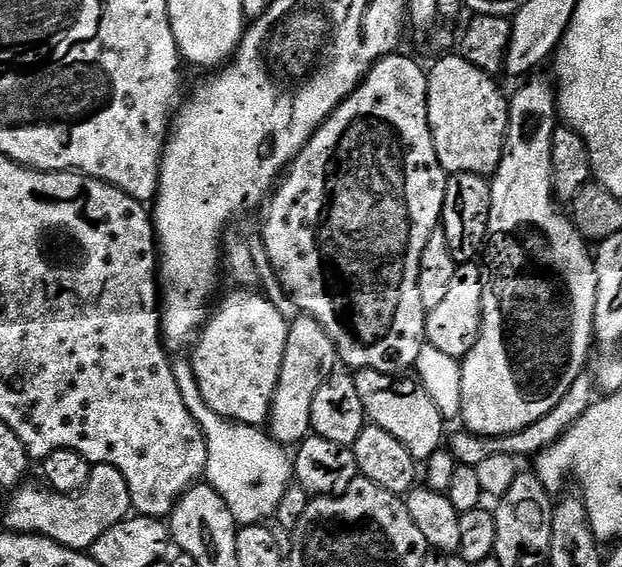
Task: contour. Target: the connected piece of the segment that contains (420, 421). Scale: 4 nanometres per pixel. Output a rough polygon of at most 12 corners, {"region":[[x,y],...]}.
{"region":[[354,374],[365,419],[417,460],[441,449],[446,419],[419,380]]}

